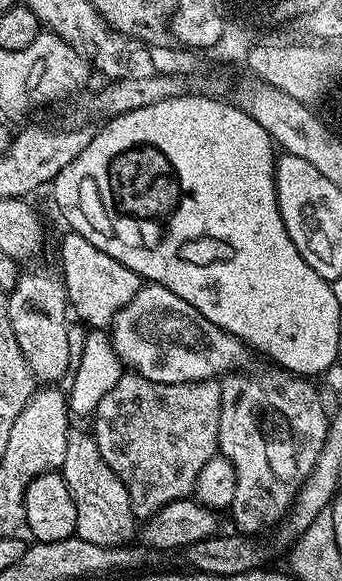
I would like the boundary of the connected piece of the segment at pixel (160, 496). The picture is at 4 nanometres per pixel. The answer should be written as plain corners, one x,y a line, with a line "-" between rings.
123,372
93,413
93,437
105,464
129,492
136,519
145,520
165,504
194,491
201,468
219,449
219,382
182,382
166,386
134,372

